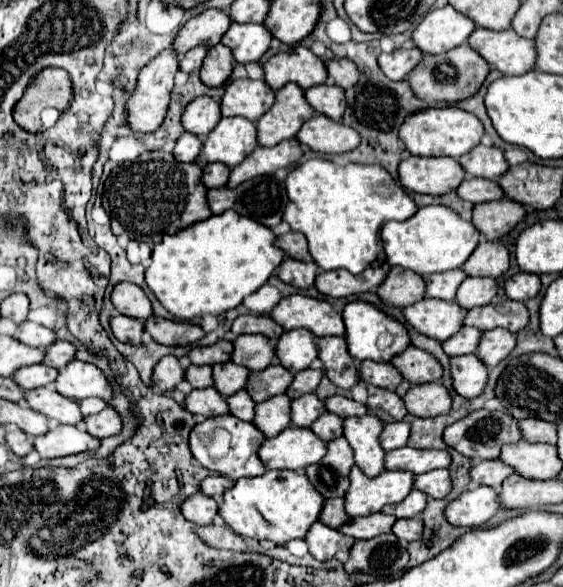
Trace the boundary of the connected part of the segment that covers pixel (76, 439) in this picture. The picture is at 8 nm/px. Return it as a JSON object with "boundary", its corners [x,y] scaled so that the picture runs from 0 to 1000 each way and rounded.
{"boundary":[[[103,722],[89,729],[78,743],[64,743],[57,756],[75,780],[103,780],[153,767],[171,767],[178,760],[178,750],[171,750],[153,733],[142,733],[135,726]]]}

